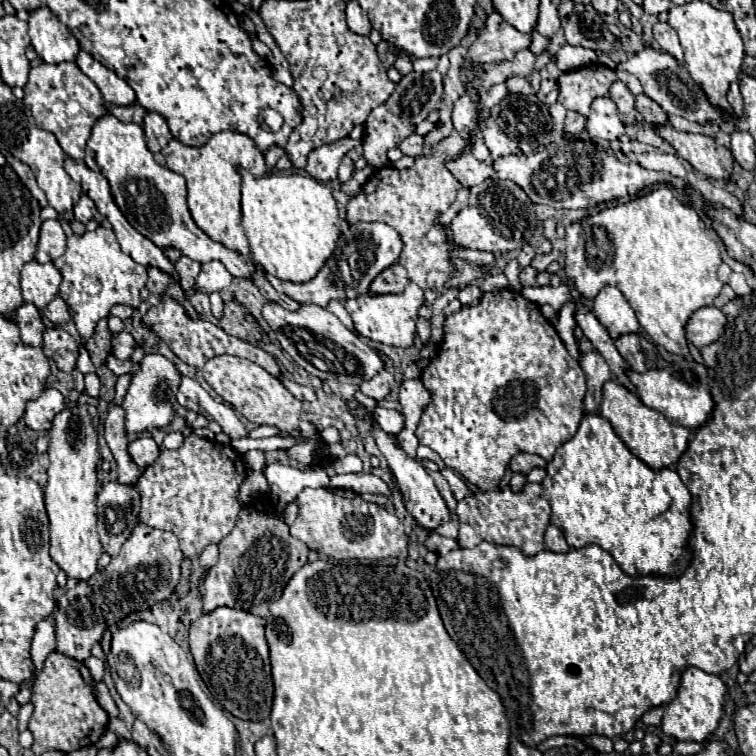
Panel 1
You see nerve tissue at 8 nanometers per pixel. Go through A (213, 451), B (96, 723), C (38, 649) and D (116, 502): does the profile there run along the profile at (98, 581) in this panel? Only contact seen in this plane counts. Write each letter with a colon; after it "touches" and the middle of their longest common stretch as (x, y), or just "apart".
A: touches (166, 530)
B: touches (69, 656)
C: touches (55, 632)
D: touches (125, 539)

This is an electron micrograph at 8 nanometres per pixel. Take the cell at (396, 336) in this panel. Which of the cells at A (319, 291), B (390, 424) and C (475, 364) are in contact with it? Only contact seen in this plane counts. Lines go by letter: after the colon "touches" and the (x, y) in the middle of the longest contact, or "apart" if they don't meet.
A: touches (355, 297)
B: apart
C: apart

